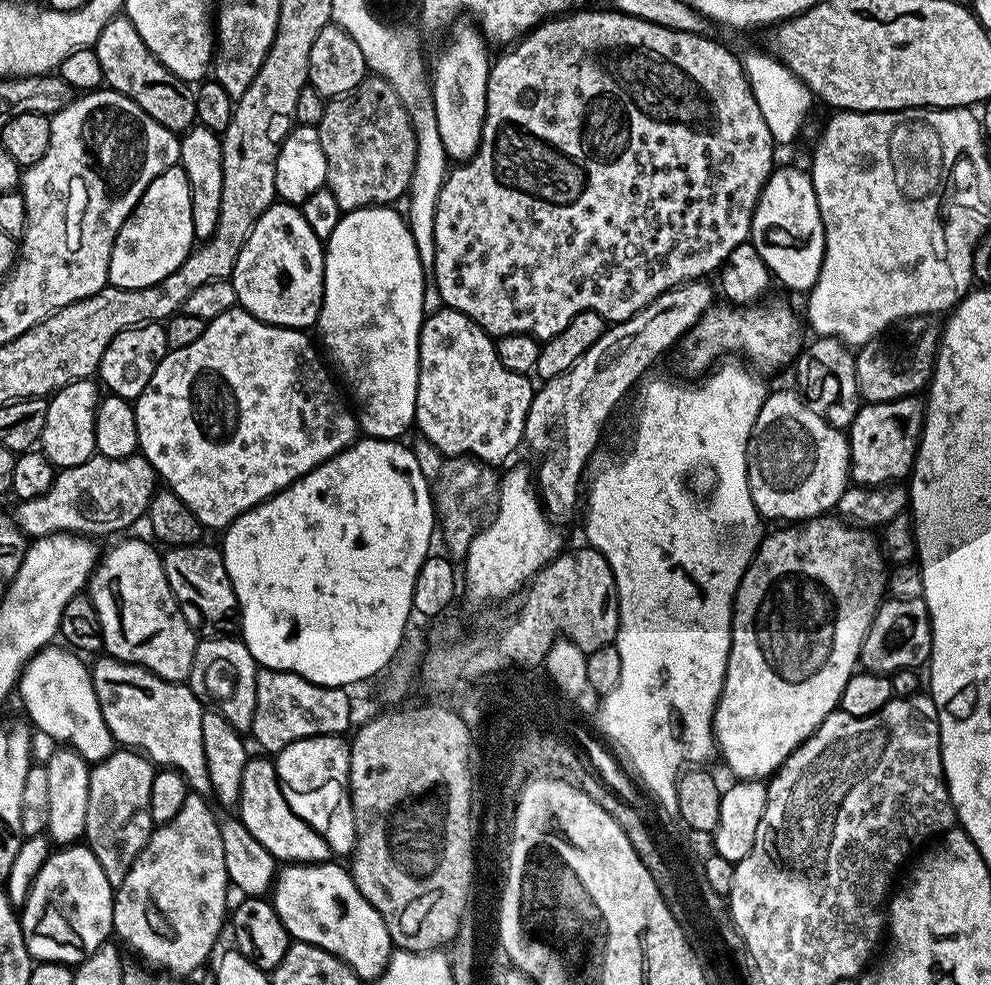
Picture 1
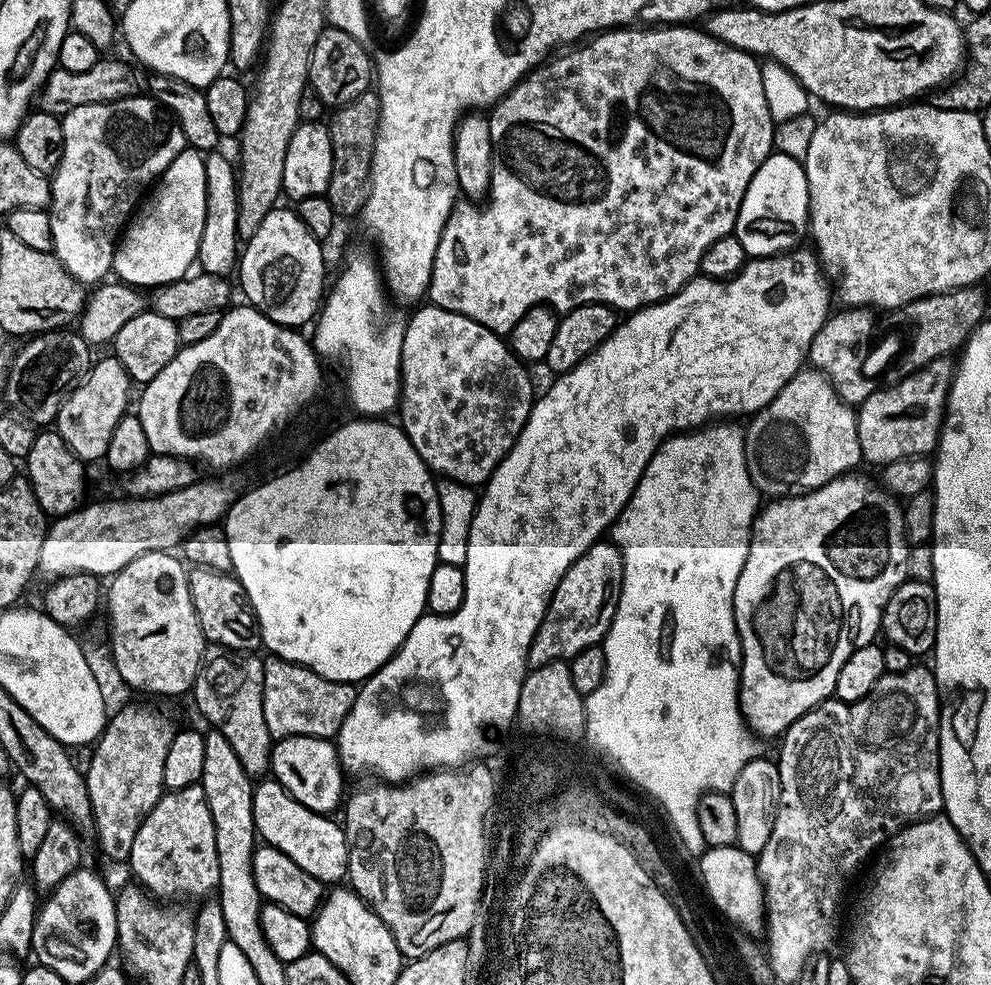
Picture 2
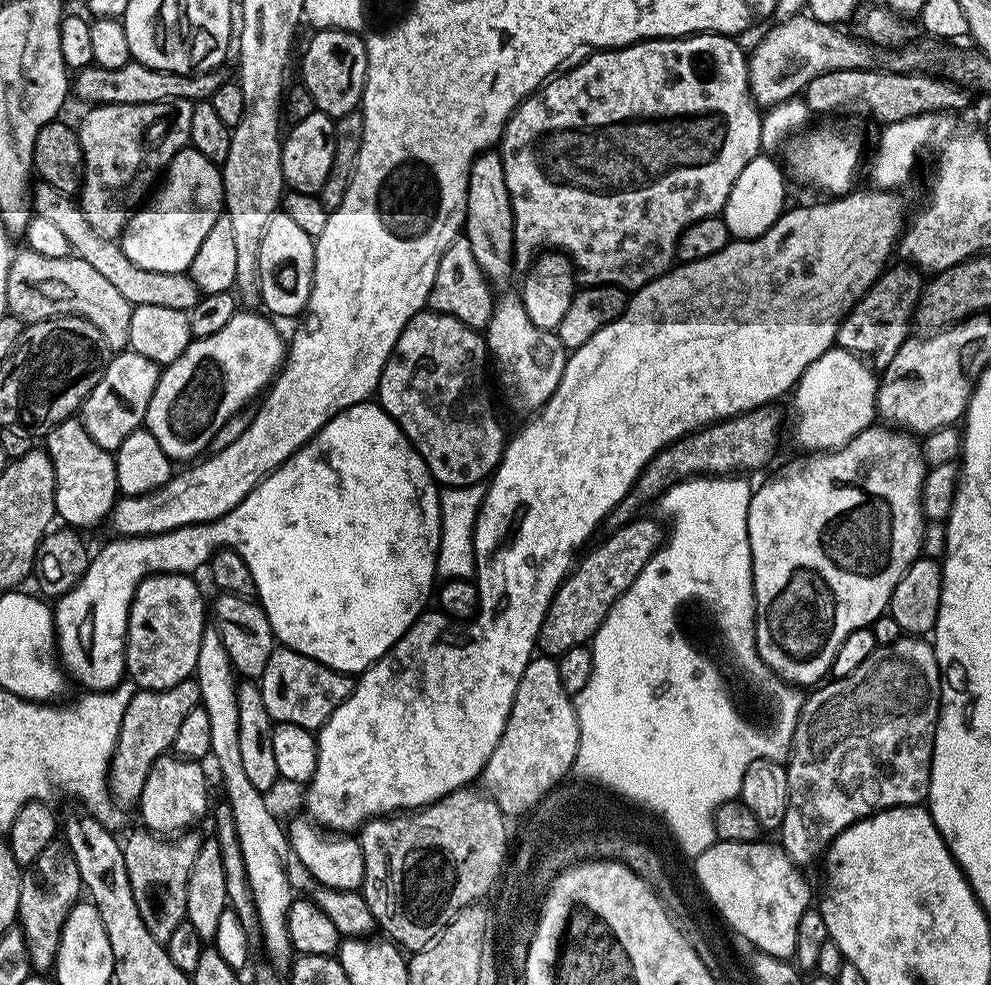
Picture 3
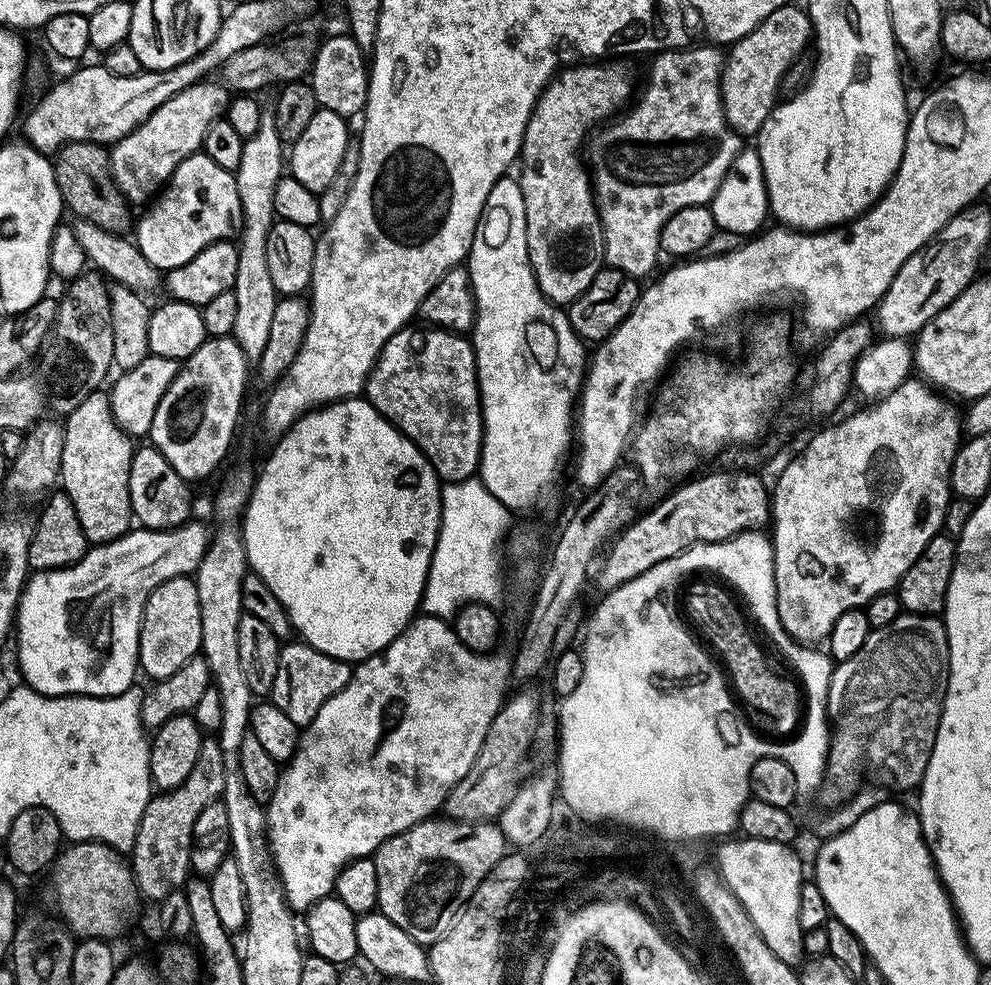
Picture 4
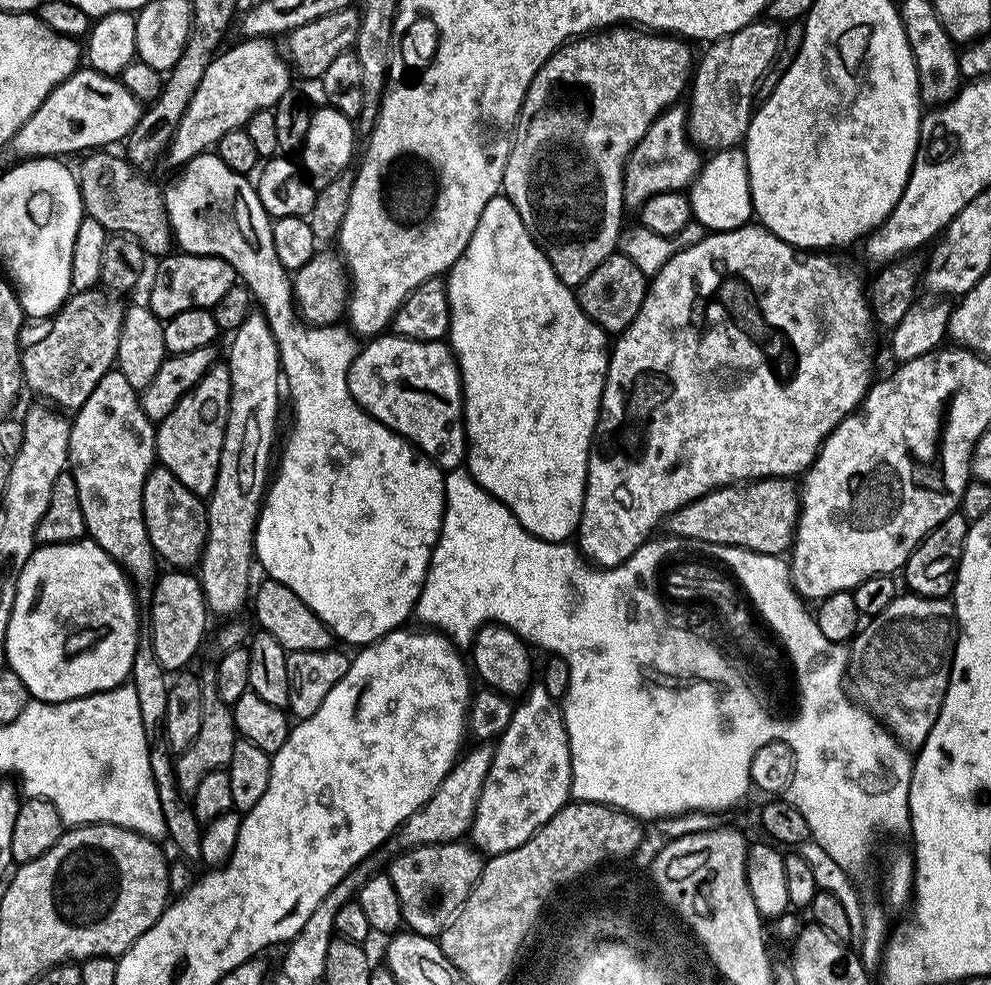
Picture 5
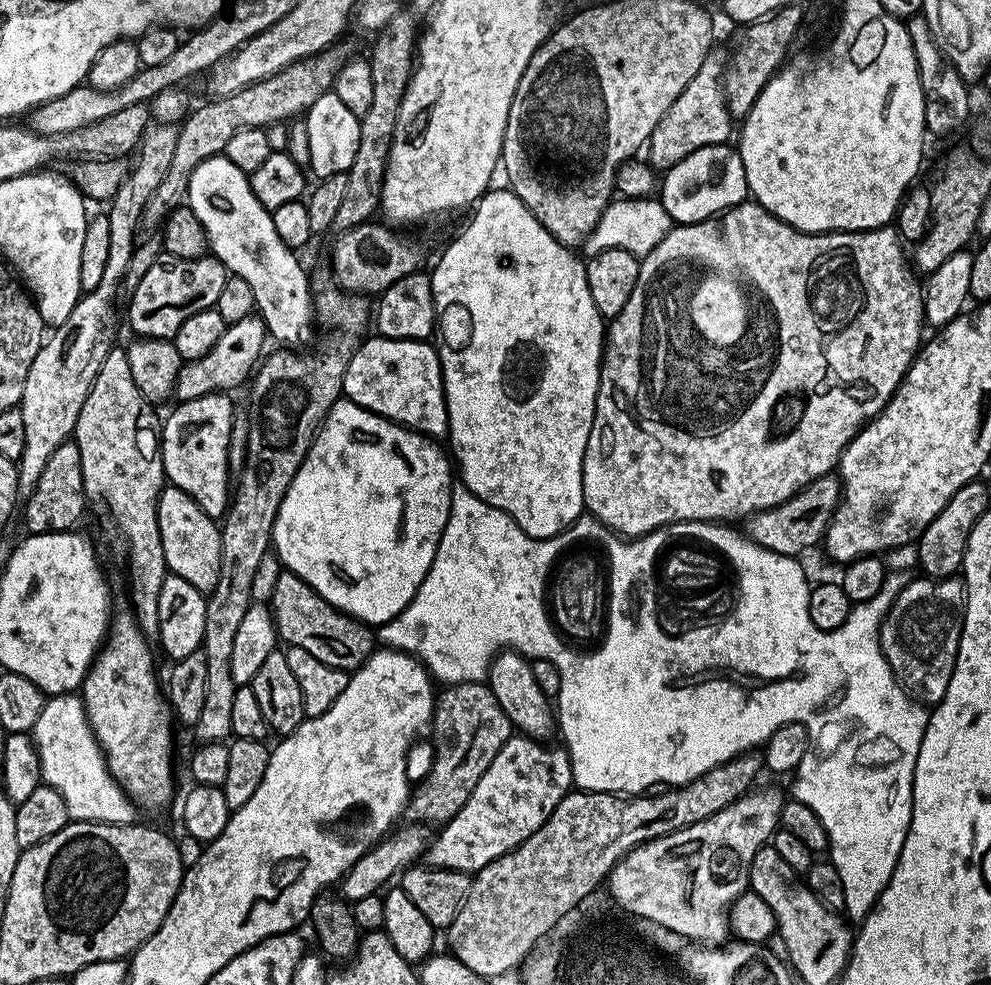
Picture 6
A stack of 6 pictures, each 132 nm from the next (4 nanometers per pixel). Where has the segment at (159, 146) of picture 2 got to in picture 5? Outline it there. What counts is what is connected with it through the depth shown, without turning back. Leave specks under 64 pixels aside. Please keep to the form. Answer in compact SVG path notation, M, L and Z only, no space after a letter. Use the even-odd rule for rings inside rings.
M244 38L240 42L233 48L225 47L206 66L206 74L202 74L202 82L198 82L198 90L194 90L194 98L190 98L190 106L186 106L186 114L182 114L182 122L178 122L178 130L168 145L166 160L175 166L207 153L222 134L245 127L255 112L275 109L278 98L290 91L288 83L294 80L293 73L271 39Z

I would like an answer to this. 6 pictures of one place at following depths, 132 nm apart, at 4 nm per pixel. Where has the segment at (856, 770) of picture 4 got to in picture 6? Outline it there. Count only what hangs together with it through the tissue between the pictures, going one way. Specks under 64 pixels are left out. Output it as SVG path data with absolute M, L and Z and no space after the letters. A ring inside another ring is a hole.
M931 578L909 579L904 588L893 600L890 610L884 615L880 627L880 645L882 654L895 674L896 679L917 701L928 706L940 703L946 694L946 686L950 686L950 678L954 674L958 646L964 629L964 605L966 603L966 589L963 579L949 578L947 580L933 580Z

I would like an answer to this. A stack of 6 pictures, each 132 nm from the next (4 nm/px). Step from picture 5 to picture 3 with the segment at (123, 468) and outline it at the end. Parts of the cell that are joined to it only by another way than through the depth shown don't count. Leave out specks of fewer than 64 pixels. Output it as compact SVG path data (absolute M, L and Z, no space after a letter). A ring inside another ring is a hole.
M69 418L54 425L46 432L43 447L54 466L56 493L56 515L65 525L77 530L92 528L109 519L118 499L118 474L116 457L102 450L94 438L80 423L79 419Z

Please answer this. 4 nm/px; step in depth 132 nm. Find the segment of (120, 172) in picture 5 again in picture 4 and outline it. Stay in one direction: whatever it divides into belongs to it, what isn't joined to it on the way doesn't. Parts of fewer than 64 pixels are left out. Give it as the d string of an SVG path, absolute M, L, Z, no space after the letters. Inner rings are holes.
M72 141L55 153L54 167L65 209L69 213L73 212L73 217L94 222L94 226L102 226L102 230L121 234L129 231L130 204L112 180L112 161L105 145L90 141Z

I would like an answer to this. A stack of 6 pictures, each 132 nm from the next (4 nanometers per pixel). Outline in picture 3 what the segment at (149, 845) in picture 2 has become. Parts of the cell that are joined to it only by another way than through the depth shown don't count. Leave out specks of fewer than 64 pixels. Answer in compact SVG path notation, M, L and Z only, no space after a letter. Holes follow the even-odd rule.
M165 754L157 758L154 766L150 766L150 774L146 774L146 786L142 786L142 794L138 811L144 819L143 827L165 838L183 834L196 824L208 812L208 776L204 773L205 765L199 760L181 760L175 754Z

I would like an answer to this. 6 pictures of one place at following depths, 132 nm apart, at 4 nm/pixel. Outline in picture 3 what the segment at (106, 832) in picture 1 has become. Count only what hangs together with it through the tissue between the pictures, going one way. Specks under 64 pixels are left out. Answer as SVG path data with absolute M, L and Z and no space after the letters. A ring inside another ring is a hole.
M189 678L166 690L138 690L122 714L122 730L118 730L118 742L108 767L108 795L121 810L139 805L142 786L146 786L146 774L158 757L171 749L174 738L190 710L201 707L200 687Z

